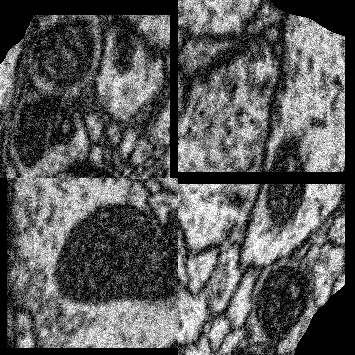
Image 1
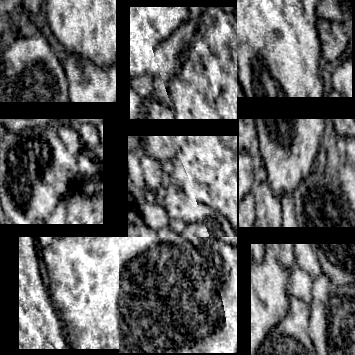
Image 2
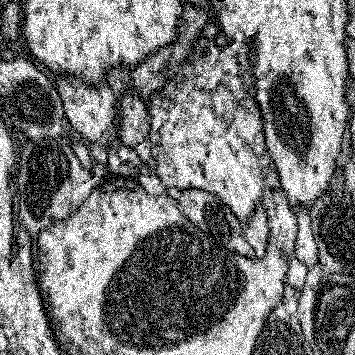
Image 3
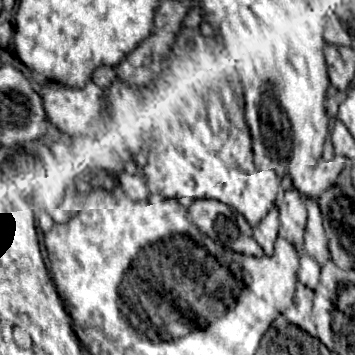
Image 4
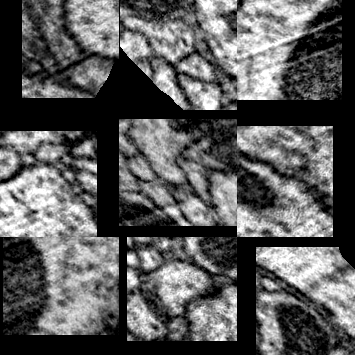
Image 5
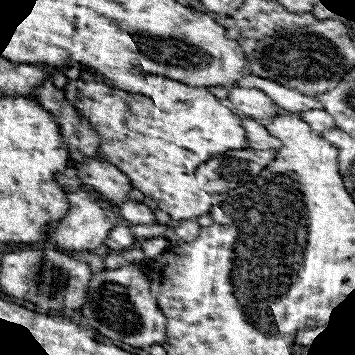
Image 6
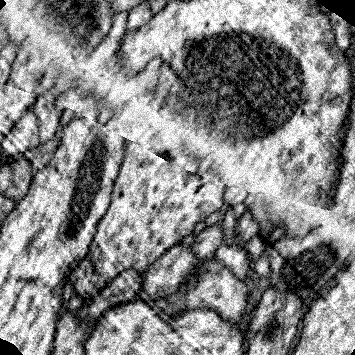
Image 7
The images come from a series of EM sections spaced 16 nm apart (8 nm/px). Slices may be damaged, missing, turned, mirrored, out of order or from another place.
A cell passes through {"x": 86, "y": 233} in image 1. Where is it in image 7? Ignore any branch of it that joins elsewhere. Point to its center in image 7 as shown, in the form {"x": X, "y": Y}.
{"x": 274, "y": 98}

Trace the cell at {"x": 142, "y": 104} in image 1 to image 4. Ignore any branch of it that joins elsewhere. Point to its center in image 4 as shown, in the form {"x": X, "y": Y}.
{"x": 77, "y": 110}

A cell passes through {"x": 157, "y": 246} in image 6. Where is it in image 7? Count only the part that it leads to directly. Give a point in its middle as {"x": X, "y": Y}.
{"x": 247, "y": 227}

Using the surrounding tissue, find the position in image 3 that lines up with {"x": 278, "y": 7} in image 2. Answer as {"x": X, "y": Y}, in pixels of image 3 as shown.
{"x": 307, "y": 33}

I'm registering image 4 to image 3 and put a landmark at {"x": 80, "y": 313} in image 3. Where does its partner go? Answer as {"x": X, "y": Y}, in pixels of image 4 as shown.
{"x": 99, "y": 312}

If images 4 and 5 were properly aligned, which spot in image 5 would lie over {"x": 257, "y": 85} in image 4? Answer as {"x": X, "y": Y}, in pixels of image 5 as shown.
{"x": 275, "y": 191}

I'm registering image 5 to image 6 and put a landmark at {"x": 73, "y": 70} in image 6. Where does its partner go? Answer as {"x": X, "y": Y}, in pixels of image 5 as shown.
{"x": 33, "y": 70}

